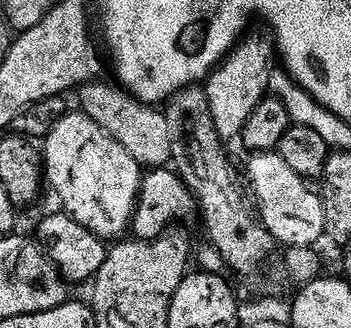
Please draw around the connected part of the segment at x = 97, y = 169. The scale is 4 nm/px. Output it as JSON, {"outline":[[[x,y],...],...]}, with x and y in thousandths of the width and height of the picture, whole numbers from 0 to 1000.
{"outline":[[[202,338],[120,433],[117,463],[131,561],[168,598],[177,646],[308,741],[370,701],[413,527],[333,424],[288,399],[234,338]]]}

